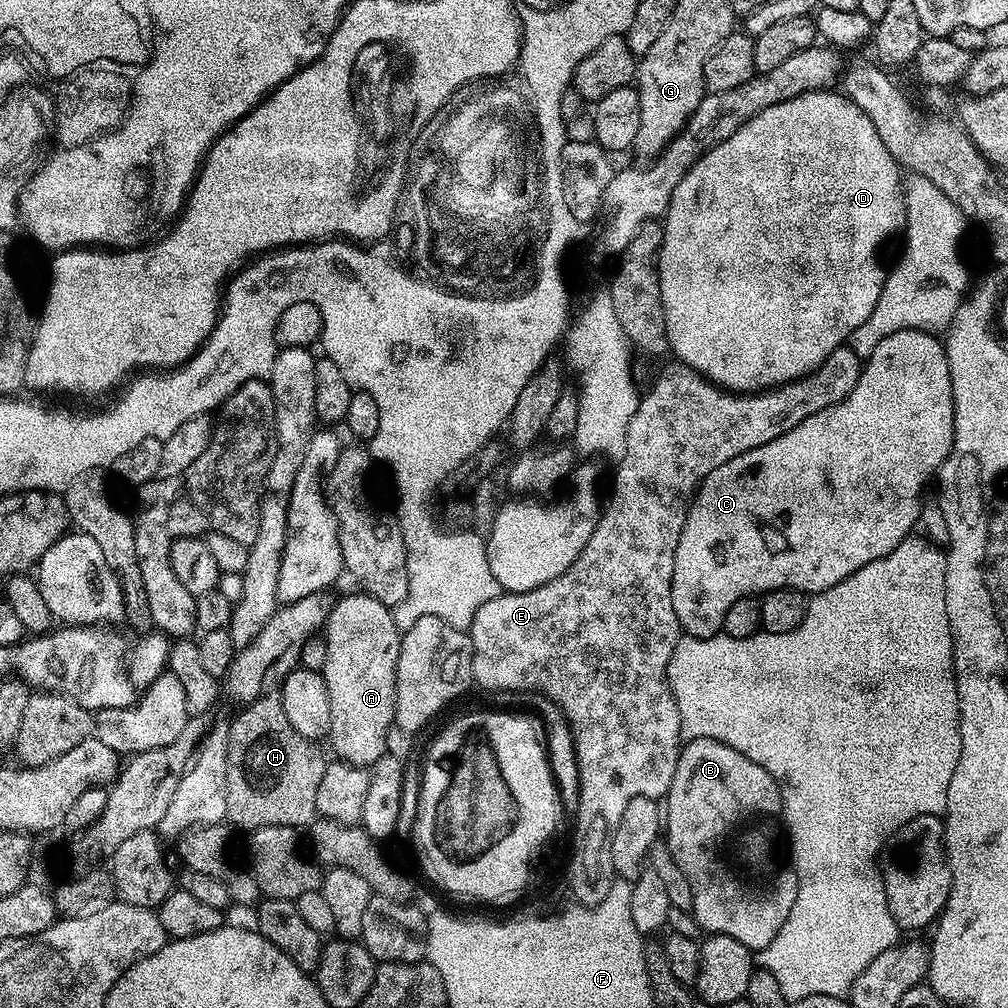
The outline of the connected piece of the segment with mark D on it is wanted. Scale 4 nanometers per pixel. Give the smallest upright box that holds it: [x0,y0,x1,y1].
[658,91,906,394]

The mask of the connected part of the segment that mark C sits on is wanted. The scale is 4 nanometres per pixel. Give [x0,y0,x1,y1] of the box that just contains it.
[672,328,953,638]

